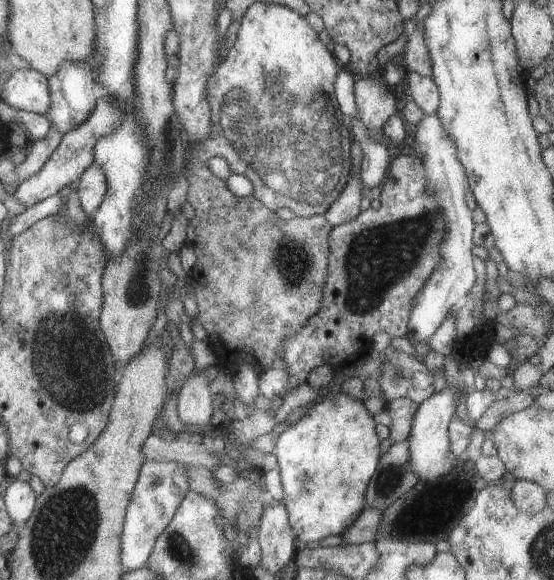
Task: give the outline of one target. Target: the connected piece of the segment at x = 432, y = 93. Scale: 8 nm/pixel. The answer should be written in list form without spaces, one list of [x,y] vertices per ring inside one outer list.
[[[404,70],[404,78],[407,81],[406,94],[425,113],[435,113],[440,100],[437,85],[431,77],[418,75],[414,71]]]

